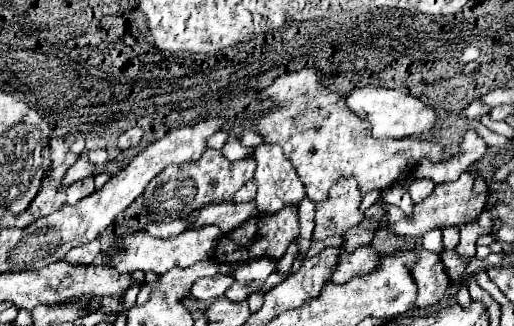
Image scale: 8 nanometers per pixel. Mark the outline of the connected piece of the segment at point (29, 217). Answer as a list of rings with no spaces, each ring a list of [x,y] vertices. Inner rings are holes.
[[[70,153],[70,156],[62,165],[49,170],[44,181],[42,181],[42,187],[38,189],[38,193],[32,199],[32,203],[28,205],[28,209],[16,217],[18,227],[28,227],[36,219],[58,211],[66,203],[66,199],[62,199],[62,179],[76,159],[77,155]]]

